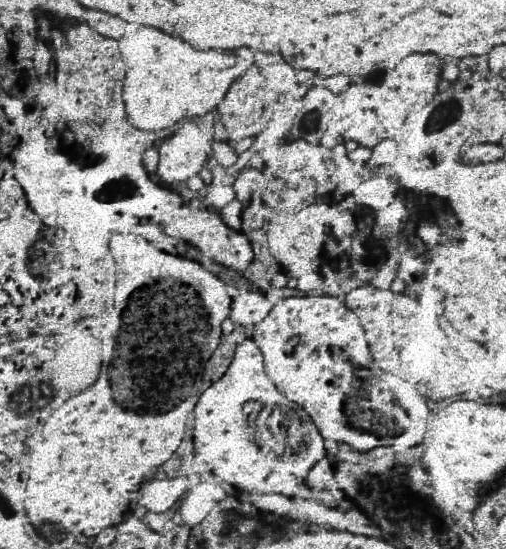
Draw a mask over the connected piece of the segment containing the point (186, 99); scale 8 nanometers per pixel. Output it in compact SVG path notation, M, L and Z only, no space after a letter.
M149 26L123 34L119 38L119 50L127 66L123 84L127 116L137 128L145 130L161 130L181 118L213 110L225 96L229 84L241 78L253 64L255 54L253 48L245 46L237 50L201 50Z

